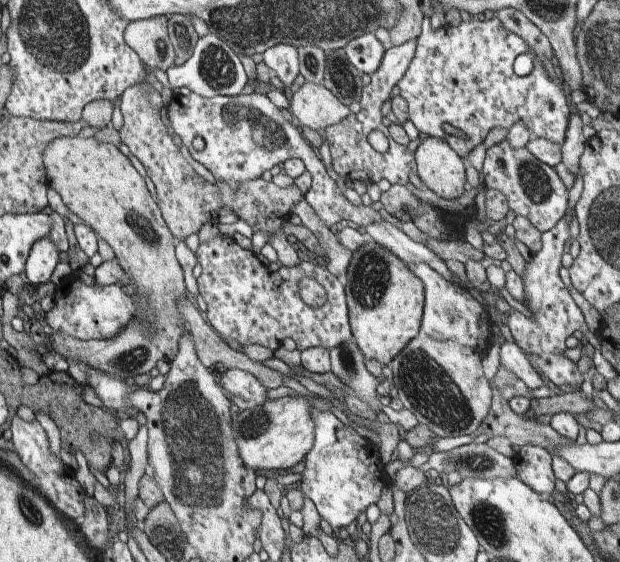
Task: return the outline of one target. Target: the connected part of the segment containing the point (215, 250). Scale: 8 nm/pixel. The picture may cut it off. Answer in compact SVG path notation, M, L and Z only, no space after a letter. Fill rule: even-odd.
M219 235L214 240L209 242L205 242L200 244L197 248L196 258L202 266L202 273L199 277L196 278L198 284L198 291L200 292L201 296L203 296L203 300L205 300L205 304L207 304L207 310L204 314L206 321L219 333L221 336L227 338L234 338L237 342L240 342L242 345L261 345L267 348L270 348L272 351L276 351L279 347L282 346L282 341L284 338L292 338L295 341L296 348L300 351L305 349L310 349L313 347L321 347L330 351L333 347L339 346L343 343L348 343L349 341L353 340L352 330L350 327L350 320L349 320L349 309L348 304L346 301L346 292L345 287L341 284L340 281L335 280L333 278L333 274L329 272L326 266L313 264L313 262L301 261L296 267L279 267L278 270L269 271L259 259L257 259L257 255L252 250L243 249L239 244L233 241L233 238L225 238L223 235ZM303 277L311 277L323 283L325 287L327 295L327 302L321 308L311 308L308 307L305 302L301 300L299 296L299 281Z

